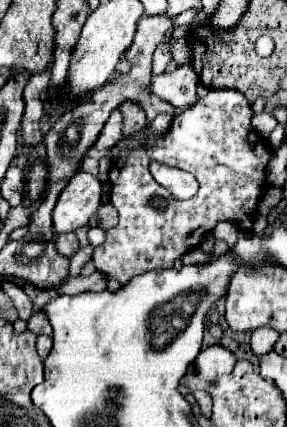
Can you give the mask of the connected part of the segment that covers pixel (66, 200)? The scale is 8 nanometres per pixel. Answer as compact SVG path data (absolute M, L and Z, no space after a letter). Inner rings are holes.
M78 171L56 201L52 213L54 231L72 233L78 227L86 227L100 205L100 191L100 181L94 175Z

